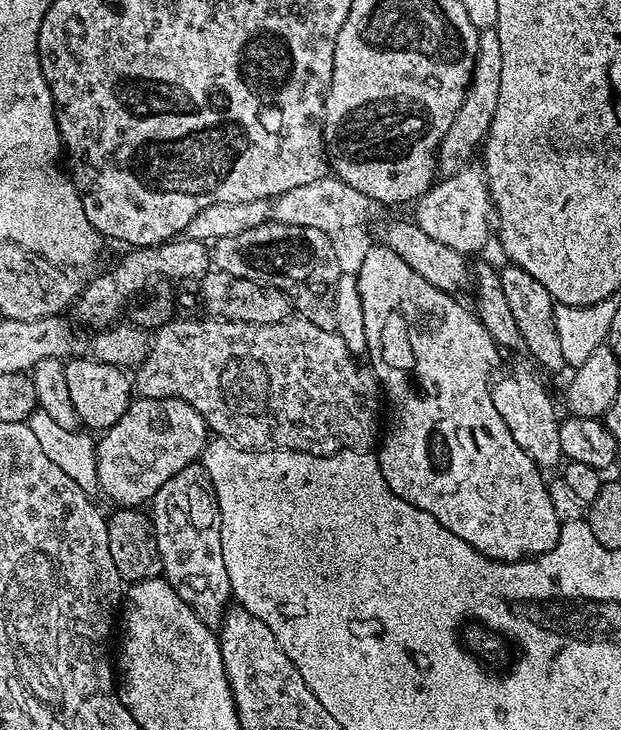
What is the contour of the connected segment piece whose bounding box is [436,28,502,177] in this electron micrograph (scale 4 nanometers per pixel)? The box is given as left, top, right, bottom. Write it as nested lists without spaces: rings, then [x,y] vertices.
[[[482,28],[479,33],[472,80],[468,83],[462,106],[458,106],[458,114],[454,114],[454,122],[450,122],[450,130],[442,134],[438,149],[436,166],[441,177],[453,176],[469,167],[471,160],[468,159],[475,152],[477,155],[490,130],[490,122],[494,122],[494,110],[498,110],[498,86],[502,86],[502,42],[498,42],[495,28]]]

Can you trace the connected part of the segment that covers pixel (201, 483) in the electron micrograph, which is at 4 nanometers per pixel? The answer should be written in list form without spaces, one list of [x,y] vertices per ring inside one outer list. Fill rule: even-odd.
[[[199,463],[188,464],[182,470],[178,470],[178,474],[174,474],[174,478],[170,478],[170,482],[163,484],[152,495],[150,515],[158,542],[158,552],[164,567],[163,579],[172,585],[178,596],[190,606],[190,610],[194,610],[194,614],[198,614],[198,618],[202,618],[204,624],[219,625],[230,607],[233,595],[230,578],[226,574],[226,562],[222,554],[220,507],[216,501],[216,493],[212,491],[212,482],[208,479],[208,473]]]

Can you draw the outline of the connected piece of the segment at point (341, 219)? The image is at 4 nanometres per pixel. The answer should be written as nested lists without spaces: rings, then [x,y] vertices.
[[[329,174],[318,182],[310,182],[306,186],[294,186],[294,190],[286,190],[286,194],[275,197],[274,220],[277,224],[311,226],[313,230],[322,230],[329,234],[344,232],[347,228],[356,228],[364,224],[372,216],[374,201],[366,194],[354,190],[345,180]]]

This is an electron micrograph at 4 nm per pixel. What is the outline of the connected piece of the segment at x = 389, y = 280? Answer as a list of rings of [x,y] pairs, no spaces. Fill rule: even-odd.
[[[383,246],[375,247],[365,254],[364,261],[360,264],[360,272],[357,271],[355,277],[358,282],[358,292],[362,298],[363,317],[366,318],[366,342],[368,343],[366,360],[372,373],[380,381],[387,403],[389,400],[393,408],[392,429],[389,430],[388,437],[386,437],[386,432],[383,437],[384,445],[382,445],[382,440],[378,448],[380,469],[382,478],[386,478],[386,486],[390,486],[390,490],[398,498],[410,502],[410,506],[414,506],[418,510],[426,510],[426,514],[438,518],[438,522],[442,522],[442,526],[446,526],[446,530],[458,534],[458,538],[462,538],[462,542],[474,546],[474,550],[478,550],[481,556],[488,556],[492,560],[511,562],[552,548],[560,541],[562,522],[558,518],[558,514],[554,514],[554,505],[550,503],[545,473],[537,468],[536,463],[521,450],[518,442],[514,442],[510,430],[506,430],[506,422],[502,422],[502,414],[498,414],[498,410],[494,410],[488,371],[492,368],[492,355],[497,355],[498,352],[496,343],[490,338],[486,326],[482,326],[479,316],[469,305],[467,308],[466,305],[459,304],[456,301],[459,299],[451,292],[443,292],[430,286],[430,282],[426,282],[426,278],[422,278],[422,274],[412,270],[394,250]]]

